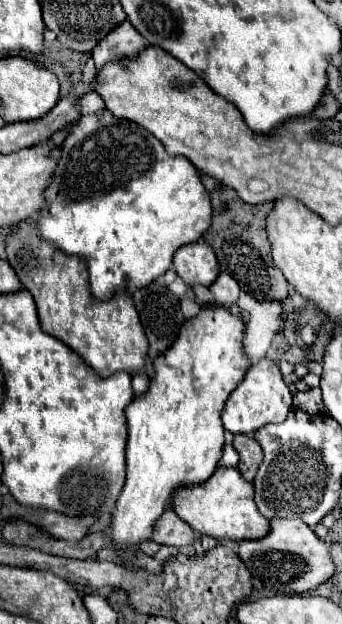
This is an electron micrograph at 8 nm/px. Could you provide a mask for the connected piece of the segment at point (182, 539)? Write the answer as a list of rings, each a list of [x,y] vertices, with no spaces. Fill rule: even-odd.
[[[166,510],[164,516],[154,526],[154,542],[158,544],[170,544],[170,546],[192,546],[196,542],[196,532],[184,524],[174,510]]]

